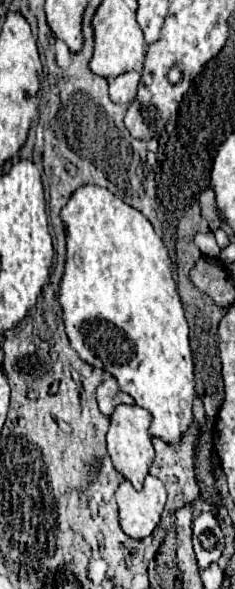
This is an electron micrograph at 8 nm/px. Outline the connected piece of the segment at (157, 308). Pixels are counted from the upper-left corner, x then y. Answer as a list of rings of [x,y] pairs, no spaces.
[[[81,185],[75,189],[61,209],[61,219],[67,233],[67,263],[57,297],[71,347],[85,363],[93,361],[93,365],[107,369],[119,381],[119,389],[129,393],[139,407],[151,413],[151,435],[163,437],[163,441],[171,443],[179,441],[193,417],[195,375],[189,347],[189,325],[165,243],[141,211],[99,185]]]

